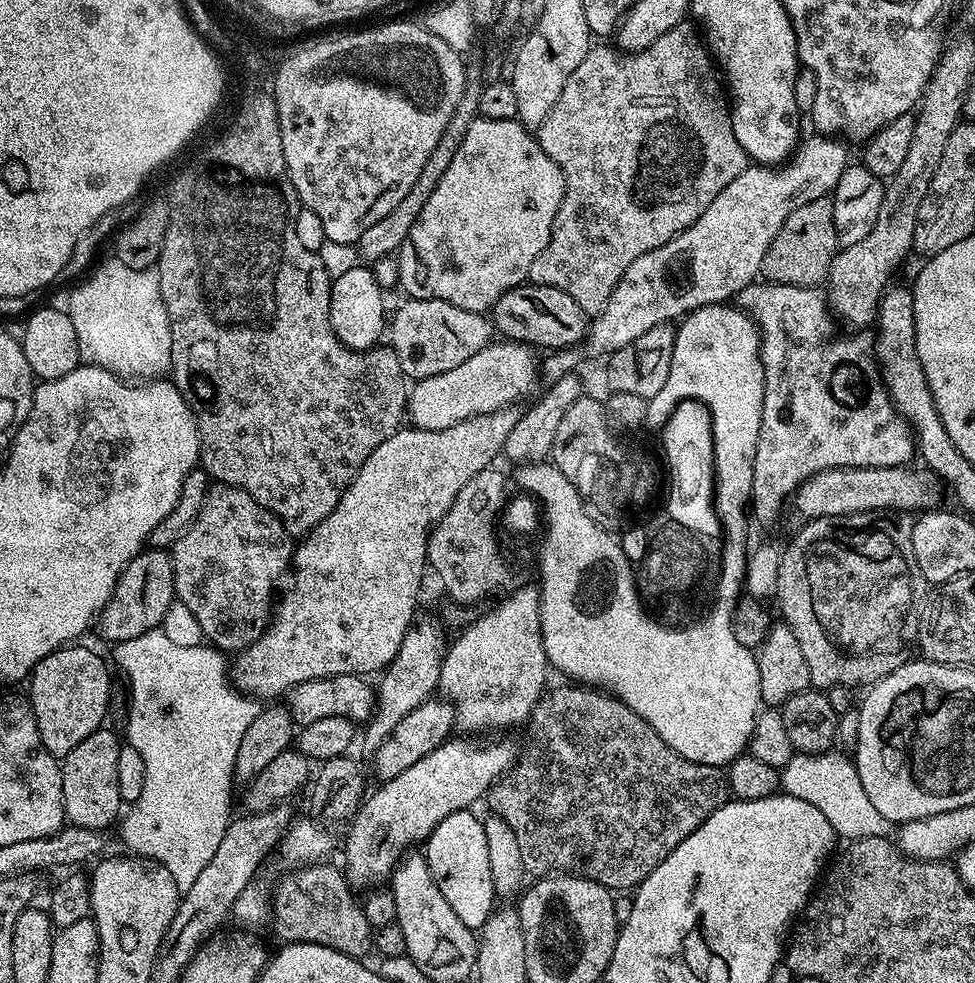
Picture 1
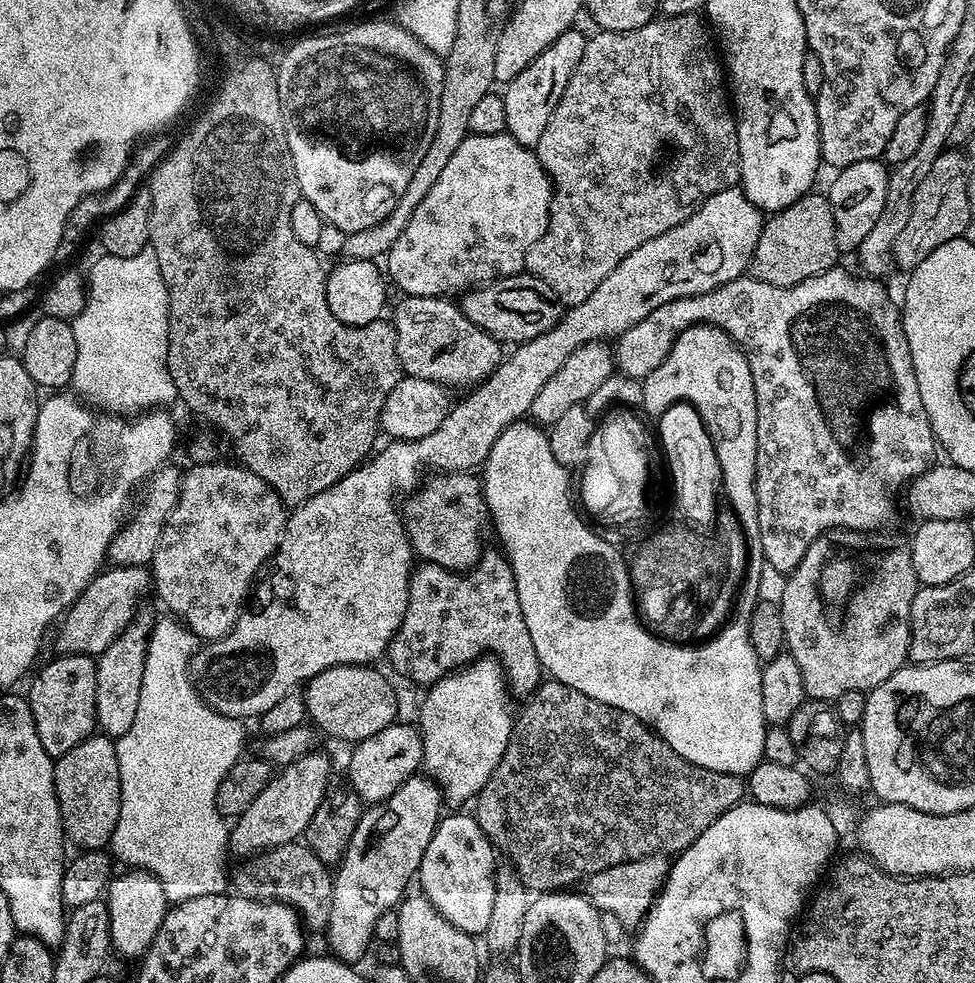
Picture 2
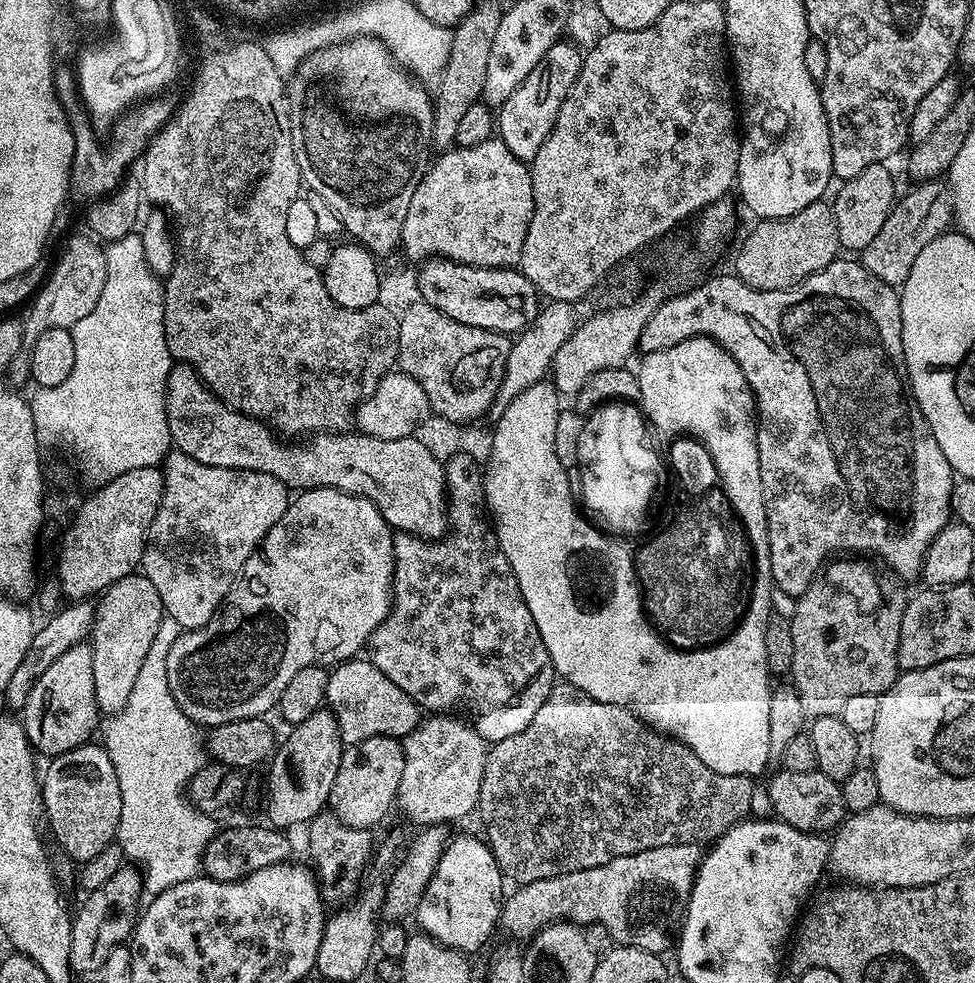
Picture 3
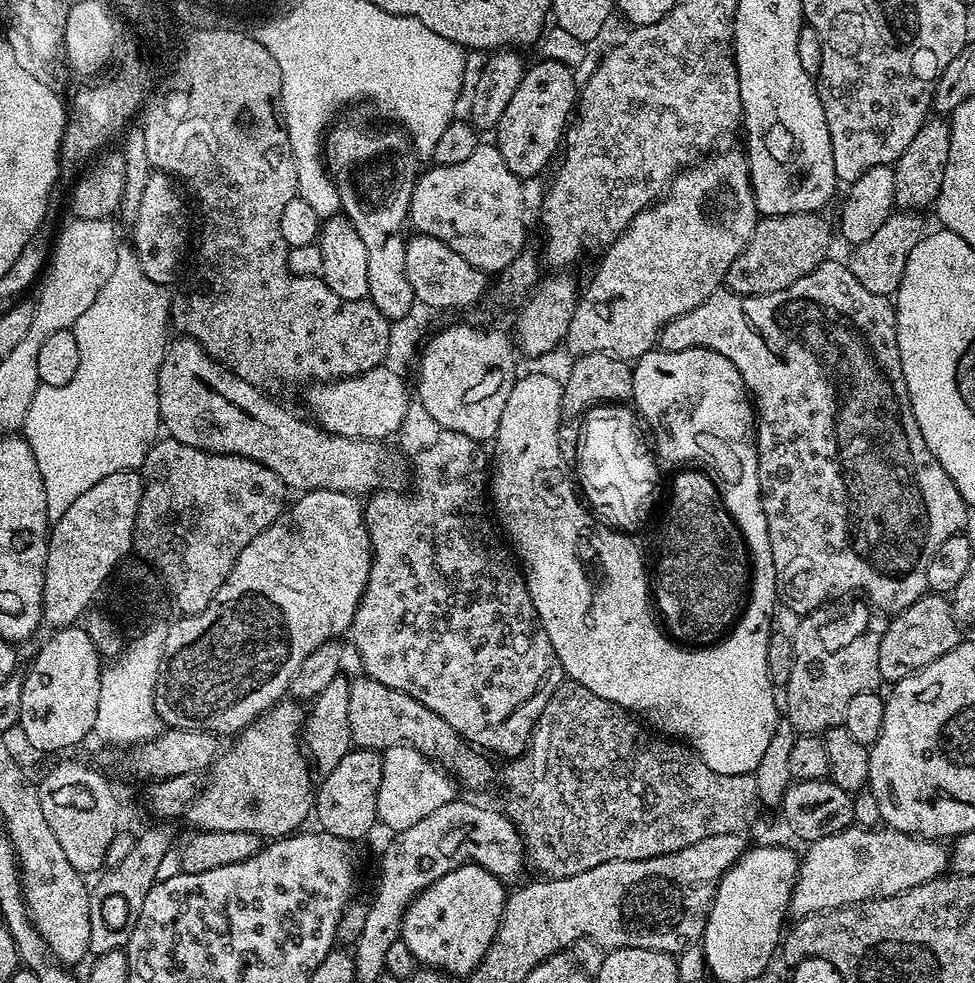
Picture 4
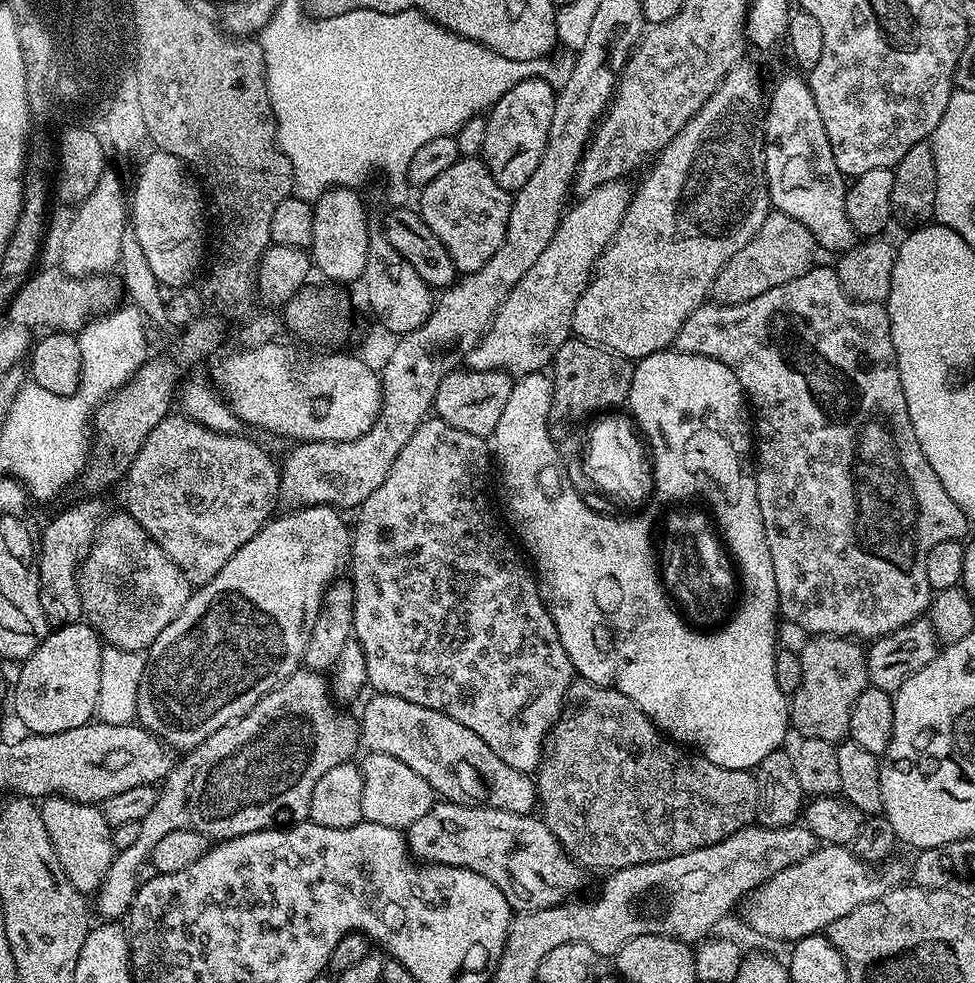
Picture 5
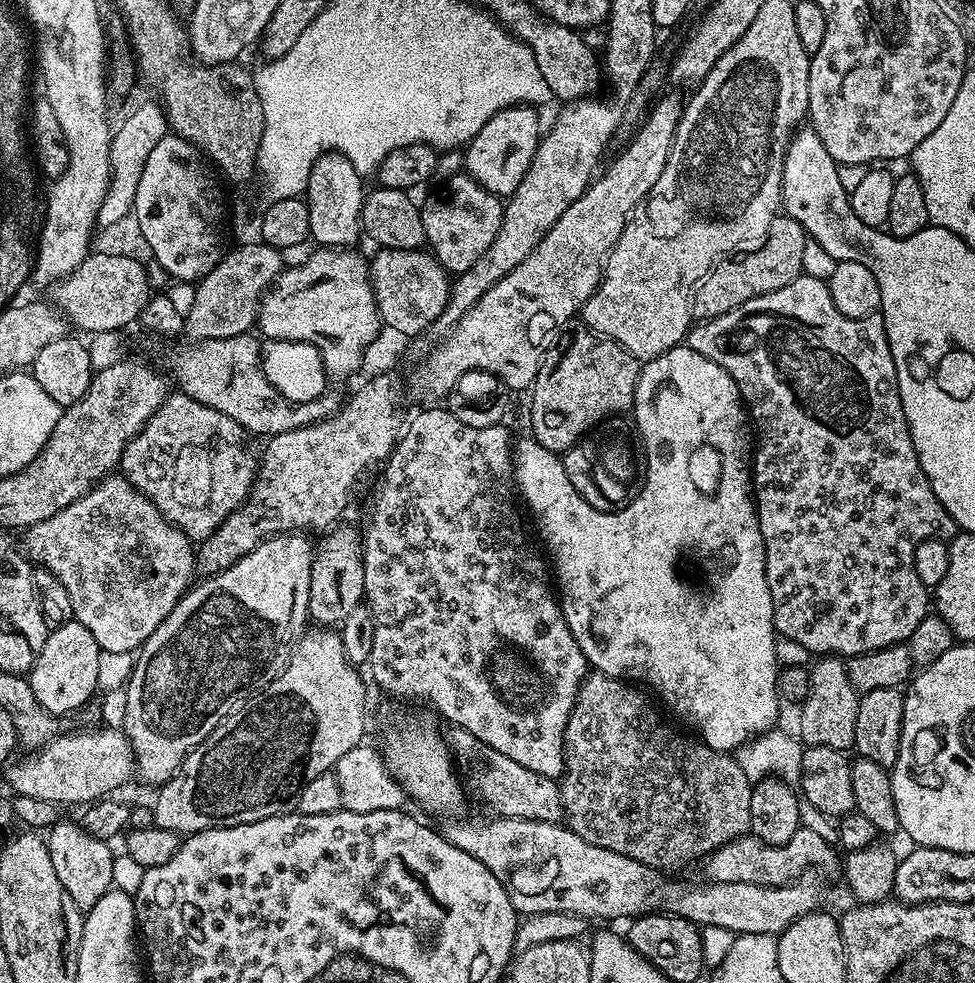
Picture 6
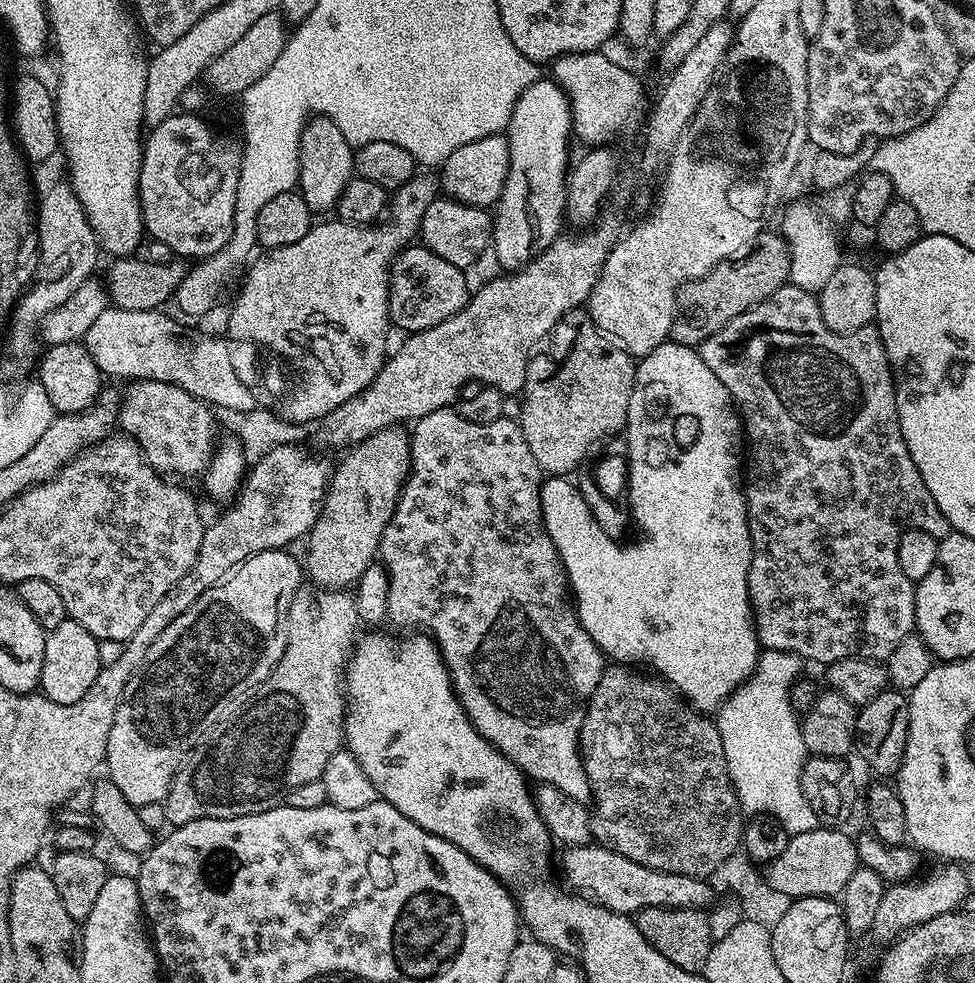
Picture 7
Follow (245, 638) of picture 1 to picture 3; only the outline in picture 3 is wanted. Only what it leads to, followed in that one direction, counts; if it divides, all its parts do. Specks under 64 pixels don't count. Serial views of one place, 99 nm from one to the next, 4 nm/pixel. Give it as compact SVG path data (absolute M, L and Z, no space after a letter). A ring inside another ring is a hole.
M173 450L165 456L162 471L162 500L156 507L154 518L148 523L148 539L144 556L140 559L140 568L144 576L154 582L165 616L174 618L182 630L201 628L215 618L246 561L259 548L278 518L282 518L290 503L290 489L270 474L206 466L179 450Z

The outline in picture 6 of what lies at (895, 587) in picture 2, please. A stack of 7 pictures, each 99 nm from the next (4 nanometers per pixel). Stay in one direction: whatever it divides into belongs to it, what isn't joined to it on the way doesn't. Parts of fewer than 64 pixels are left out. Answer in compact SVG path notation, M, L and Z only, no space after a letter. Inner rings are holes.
M821 656L811 665L810 671L810 690L798 708L799 739L805 745L830 746L839 752L851 749L854 745L854 722L858 722L861 693L850 682L847 663L834 656Z

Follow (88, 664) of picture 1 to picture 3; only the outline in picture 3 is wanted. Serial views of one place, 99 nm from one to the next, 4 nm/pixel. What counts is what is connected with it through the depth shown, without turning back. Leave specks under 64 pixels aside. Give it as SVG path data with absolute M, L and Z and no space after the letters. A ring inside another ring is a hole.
M87 643L66 650L34 682L30 698L22 709L24 735L29 744L41 757L61 756L93 739L92 731L97 731L98 709L95 700L94 669L92 649Z

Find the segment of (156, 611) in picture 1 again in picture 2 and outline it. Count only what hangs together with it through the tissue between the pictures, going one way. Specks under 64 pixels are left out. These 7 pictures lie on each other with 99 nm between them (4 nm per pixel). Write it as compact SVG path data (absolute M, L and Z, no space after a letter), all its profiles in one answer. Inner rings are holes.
M108 566L97 572L95 578L86 586L86 590L82 590L82 594L59 621L55 629L55 651L66 656L100 657L131 623L137 611L136 599L147 588L149 591L153 584L152 573L144 566Z

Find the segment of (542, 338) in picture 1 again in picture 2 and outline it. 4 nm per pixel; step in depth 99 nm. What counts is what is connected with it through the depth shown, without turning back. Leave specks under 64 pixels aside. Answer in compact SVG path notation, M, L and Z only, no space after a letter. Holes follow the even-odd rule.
M527 274L503 276L501 280L493 280L491 284L482 284L479 288L471 289L459 297L458 306L463 310L464 316L474 322L474 326L486 330L486 334L508 346L523 344L526 340L538 338L538 334L546 334L546 330L553 328L566 311L565 305L560 303L554 290L550 290L546 282Z

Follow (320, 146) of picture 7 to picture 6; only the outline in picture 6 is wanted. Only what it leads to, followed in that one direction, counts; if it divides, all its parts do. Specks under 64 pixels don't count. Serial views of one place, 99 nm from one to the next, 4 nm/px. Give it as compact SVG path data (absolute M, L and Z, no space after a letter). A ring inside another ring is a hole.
M323 152L314 162L308 179L306 203L310 214L309 237L322 248L352 248L362 240L360 210L366 195L365 181L340 152Z

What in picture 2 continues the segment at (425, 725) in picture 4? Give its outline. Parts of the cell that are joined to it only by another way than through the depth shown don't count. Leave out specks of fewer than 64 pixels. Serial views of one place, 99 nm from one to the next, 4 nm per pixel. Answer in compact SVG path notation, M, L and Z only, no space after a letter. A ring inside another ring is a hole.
M339 664L322 670L303 689L307 719L321 733L340 740L359 742L378 734L386 726L397 723L396 692L392 684L376 669L366 664ZM308 688L308 689L307 689ZM313 720L313 721L312 721ZM324 731L324 732L323 732Z

